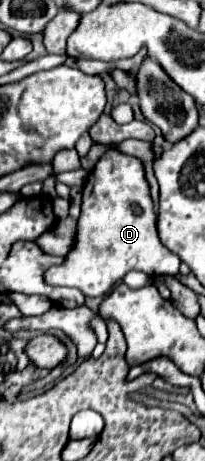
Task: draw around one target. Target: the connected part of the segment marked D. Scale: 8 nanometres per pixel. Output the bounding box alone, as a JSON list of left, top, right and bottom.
[43,146,179,296]

